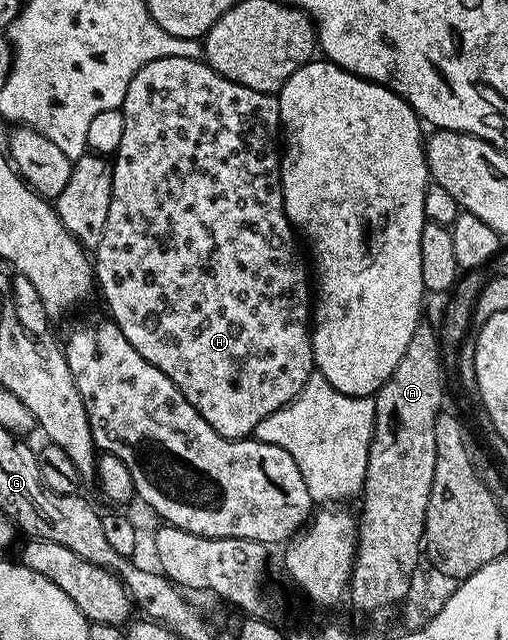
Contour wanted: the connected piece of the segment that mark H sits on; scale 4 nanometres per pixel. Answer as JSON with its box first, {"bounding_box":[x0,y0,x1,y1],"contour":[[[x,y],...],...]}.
{"bounding_box":[92,57,316,439],"contour":[[[160,57],[156,61],[148,61],[148,65],[144,65],[144,69],[140,69],[132,77],[132,81],[128,85],[128,93],[124,93],[124,101],[120,108],[121,115],[122,132],[118,135],[118,152],[112,155],[112,201],[108,205],[108,221],[104,225],[104,237],[100,237],[100,245],[92,255],[97,290],[100,295],[102,291],[102,299],[106,302],[107,309],[110,310],[109,318],[118,326],[120,333],[124,333],[124,337],[128,337],[128,345],[132,345],[132,349],[136,349],[136,353],[140,353],[140,357],[144,357],[144,361],[156,365],[156,369],[160,369],[160,373],[164,373],[164,377],[168,377],[168,381],[172,381],[172,385],[176,385],[176,389],[180,389],[180,393],[184,393],[188,405],[192,405],[192,409],[196,409],[196,413],[200,413],[200,417],[204,417],[204,421],[208,421],[208,425],[212,425],[212,429],[216,429],[216,433],[220,433],[225,439],[244,439],[253,436],[256,425],[260,425],[260,421],[264,421],[264,417],[276,413],[276,409],[280,409],[291,403],[293,399],[297,399],[298,394],[304,389],[308,377],[315,374],[316,371],[314,350],[310,340],[312,334],[312,283],[308,278],[307,264],[306,267],[302,264],[302,255],[298,252],[299,240],[296,238],[295,228],[291,227],[286,211],[282,207],[282,160],[280,146],[278,147],[280,120],[277,98],[274,95],[260,93],[256,89],[248,89],[231,79],[225,79],[220,73],[213,71],[202,59]]]}

